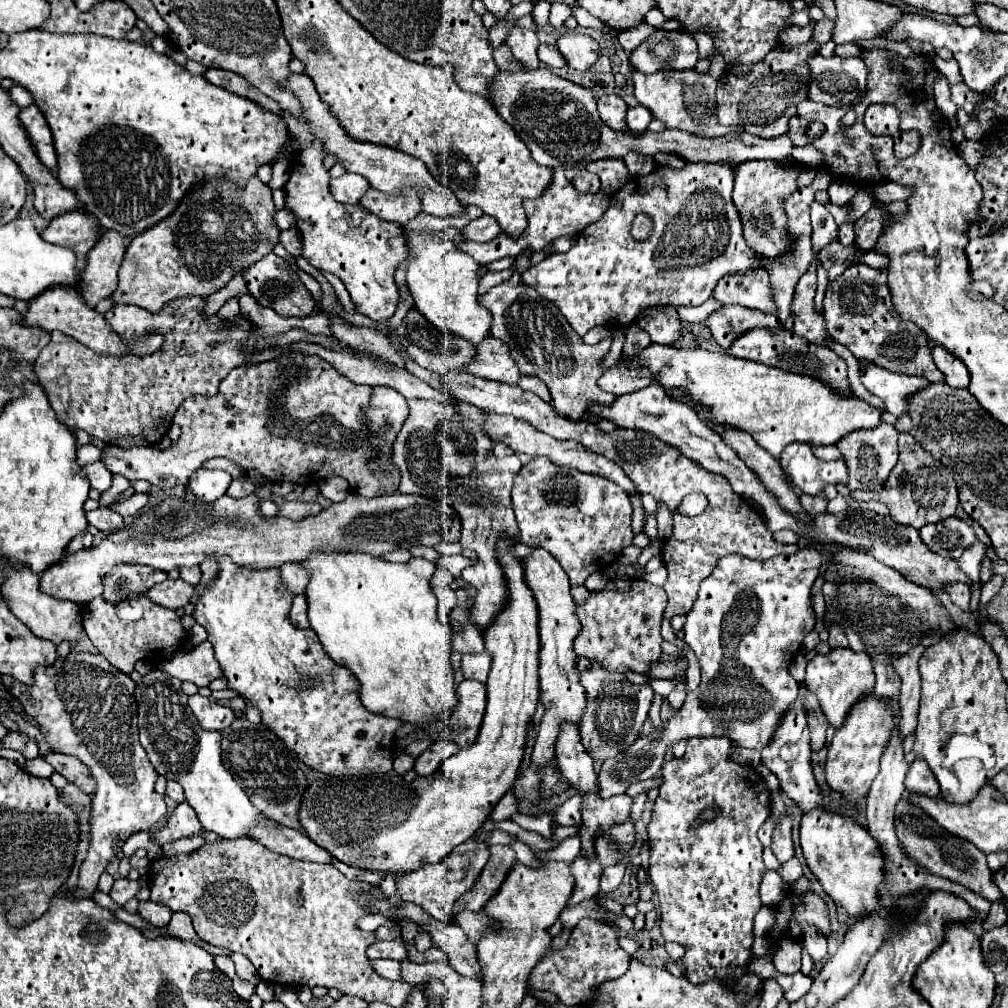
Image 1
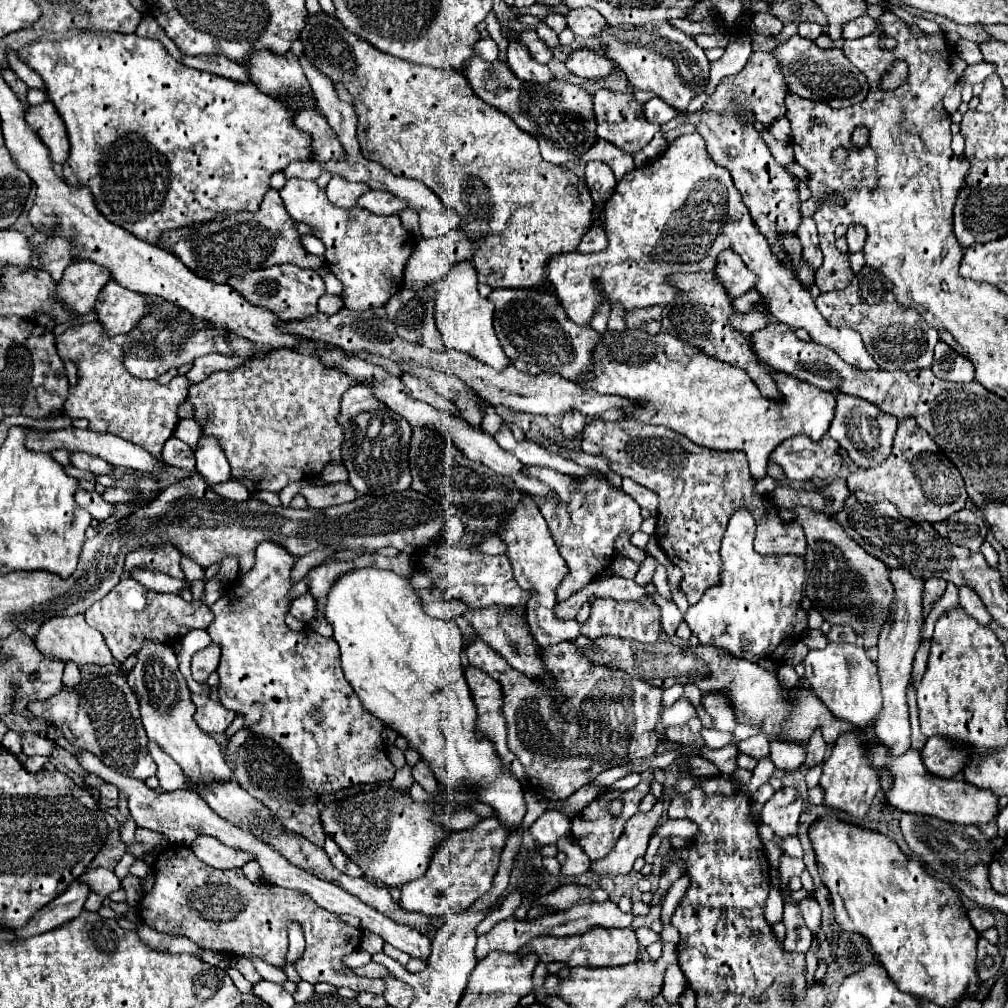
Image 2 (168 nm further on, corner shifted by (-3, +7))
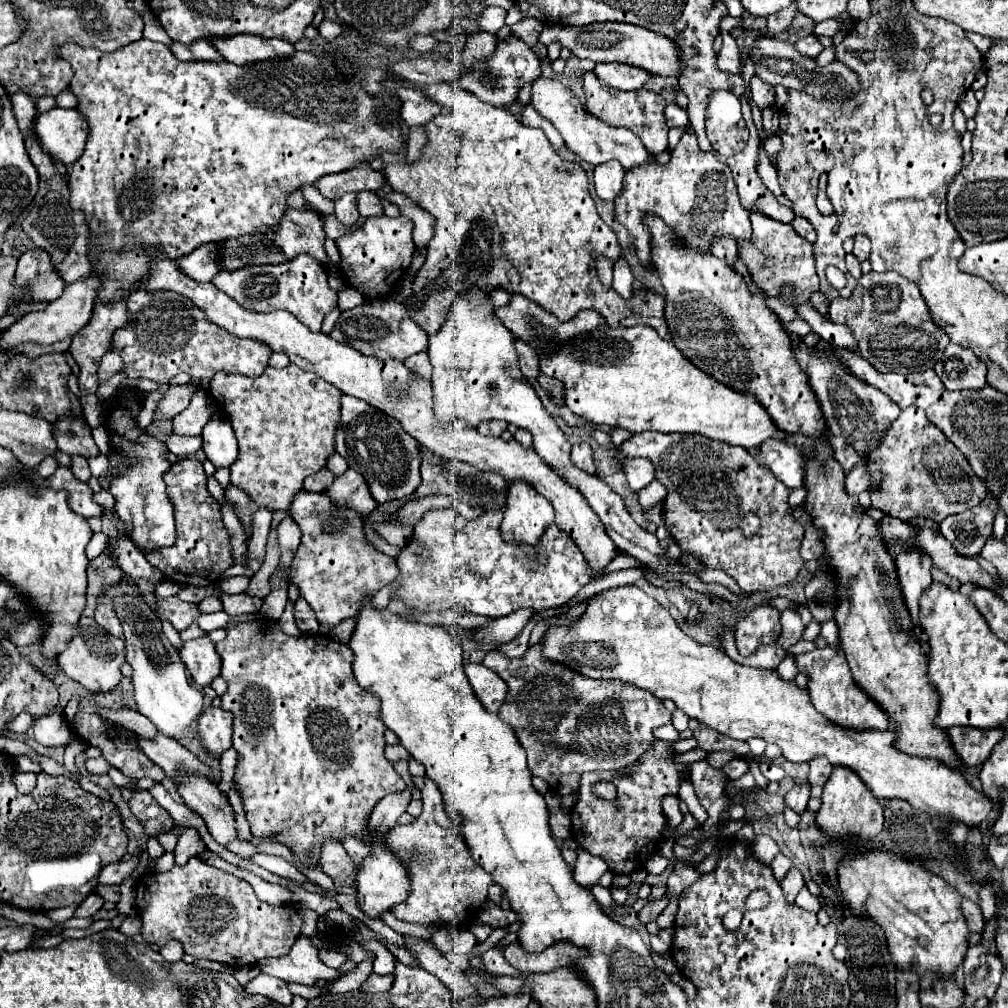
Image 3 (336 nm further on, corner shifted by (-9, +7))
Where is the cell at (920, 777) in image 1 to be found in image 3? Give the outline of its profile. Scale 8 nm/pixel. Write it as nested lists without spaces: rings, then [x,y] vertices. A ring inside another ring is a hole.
[[[953,726],[947,730],[949,740],[965,766],[977,766],[991,754],[991,748],[1005,736],[1005,728],[963,728]]]

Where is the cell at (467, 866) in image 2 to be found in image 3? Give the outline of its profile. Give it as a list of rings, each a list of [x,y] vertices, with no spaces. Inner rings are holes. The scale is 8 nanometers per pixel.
[[[425,778],[425,788],[421,792],[423,792],[423,812],[411,824],[407,824],[407,826],[397,824],[385,836],[387,848],[391,848],[391,852],[399,854],[399,860],[403,860],[403,864],[407,864],[407,874],[409,874],[409,880],[411,880],[411,890],[409,890],[407,900],[397,904],[391,912],[395,914],[395,918],[399,918],[403,922],[463,924],[471,916],[475,916],[479,912],[479,908],[485,904],[487,888],[493,884],[493,878],[469,856],[467,844],[457,830],[457,822],[453,822],[453,818],[445,810],[439,788],[429,778]]]

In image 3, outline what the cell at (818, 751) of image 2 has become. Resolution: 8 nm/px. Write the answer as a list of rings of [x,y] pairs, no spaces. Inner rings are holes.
[[[815,758],[813,762],[809,762],[809,766],[811,766],[811,770],[809,770],[809,784],[811,786],[823,786],[833,772],[833,766],[827,758]]]

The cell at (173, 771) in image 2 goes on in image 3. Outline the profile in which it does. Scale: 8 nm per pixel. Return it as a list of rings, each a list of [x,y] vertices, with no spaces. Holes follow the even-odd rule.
[[[101,708],[99,716],[103,716],[105,720],[109,720],[109,722],[113,722],[117,726],[133,730],[135,734],[139,734],[143,738],[153,738],[157,734],[157,728],[143,714],[139,714],[135,710],[129,710],[129,708],[119,708],[119,710]]]

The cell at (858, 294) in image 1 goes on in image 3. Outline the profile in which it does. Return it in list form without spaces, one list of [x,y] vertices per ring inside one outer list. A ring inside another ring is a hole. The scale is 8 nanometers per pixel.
[[[897,272],[863,274],[849,298],[831,300],[829,318],[835,324],[847,324],[851,328],[851,334],[859,344],[859,354],[883,374],[915,374],[931,370],[949,344],[949,336],[927,312],[927,304],[917,284]]]

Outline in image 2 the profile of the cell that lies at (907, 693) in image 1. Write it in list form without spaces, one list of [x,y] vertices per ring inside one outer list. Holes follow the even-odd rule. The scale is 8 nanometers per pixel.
[[[929,578],[925,580],[925,588],[923,588],[923,620],[925,616],[931,612],[933,604],[943,596],[947,582],[941,578]]]

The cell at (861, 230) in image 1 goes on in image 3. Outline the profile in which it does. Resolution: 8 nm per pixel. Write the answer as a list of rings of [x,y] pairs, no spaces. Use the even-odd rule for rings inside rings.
[[[857,234],[857,236],[855,236],[855,248],[853,248],[853,254],[855,254],[855,258],[857,258],[859,262],[869,260],[871,254],[871,242],[870,240],[867,240],[867,236],[863,236],[863,234]]]

